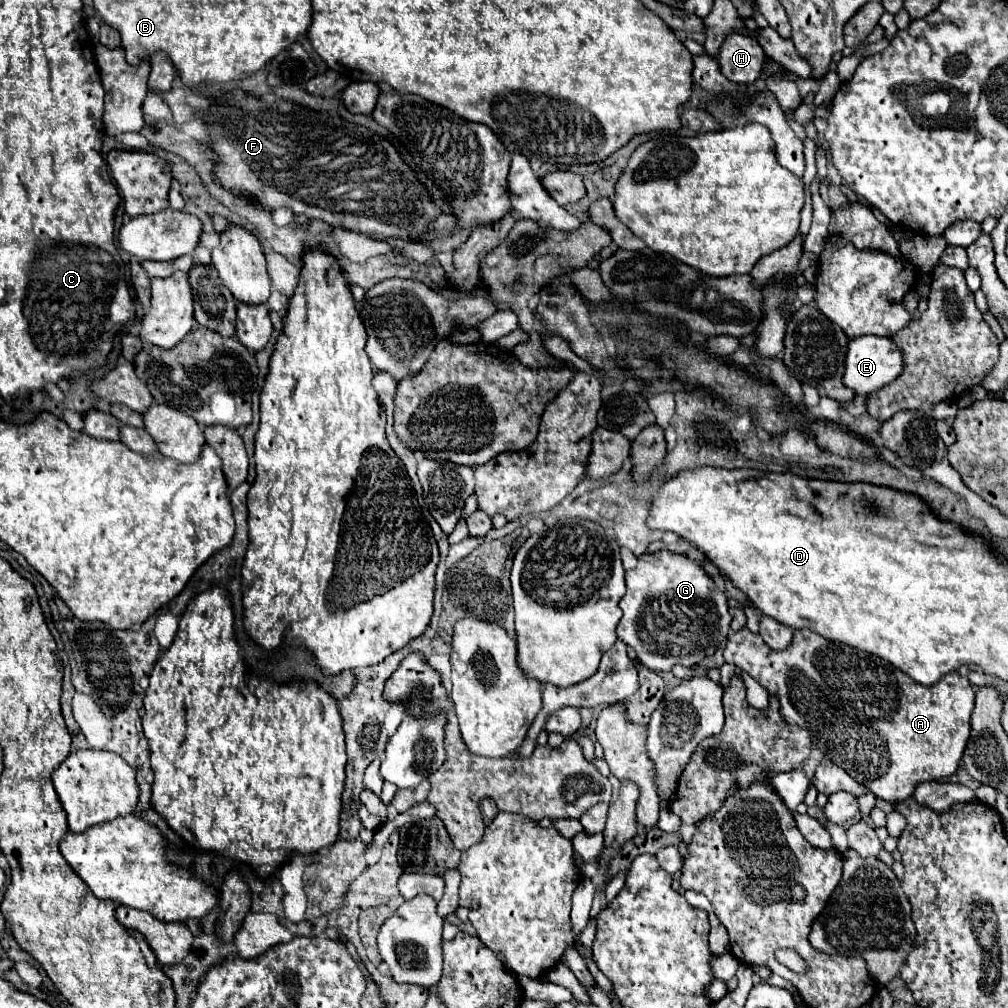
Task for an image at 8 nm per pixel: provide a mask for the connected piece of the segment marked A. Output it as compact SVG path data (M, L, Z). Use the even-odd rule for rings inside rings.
M744 627L728 637L724 661L734 663L754 677L770 695L778 699L780 713L790 725L808 729L812 743L824 755L828 755L838 767L846 769L850 777L854 777L882 801L900 803L912 797L920 783L950 777L960 765L966 741L970 737L974 689L970 681L958 673L946 675L940 681L940 689L934 691L936 687L914 683L894 665L854 647L832 643L810 629L794 631L792 643L786 649L776 651L768 647L760 635Z

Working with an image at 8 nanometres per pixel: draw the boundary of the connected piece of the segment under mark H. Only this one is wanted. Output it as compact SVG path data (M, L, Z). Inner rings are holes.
M730 33L718 55L722 75L738 85L752 85L760 79L764 59L766 55L762 53L762 47L752 37L740 33Z

